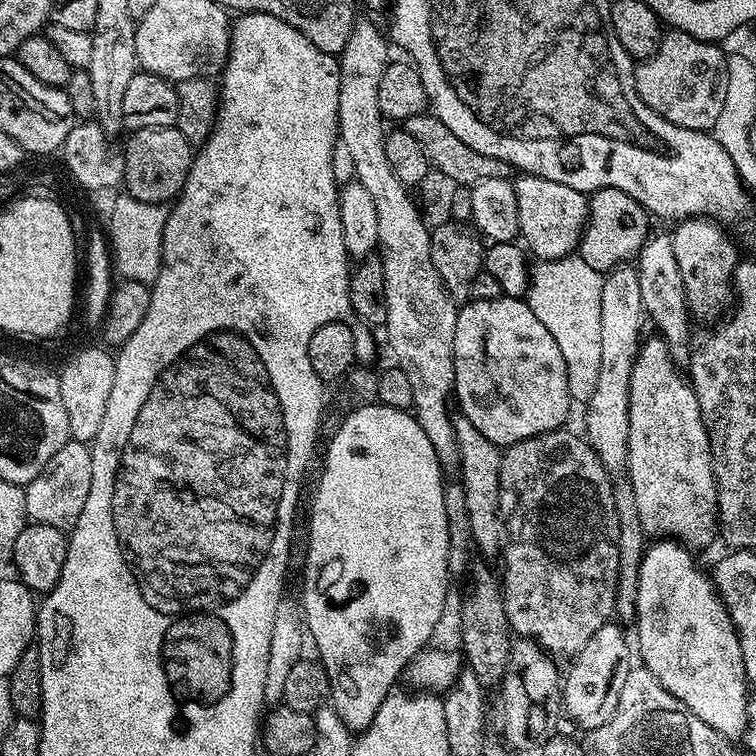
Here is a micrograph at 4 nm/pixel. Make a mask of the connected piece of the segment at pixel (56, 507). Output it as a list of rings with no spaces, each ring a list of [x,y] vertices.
[[[71,438],[46,462],[46,466],[24,488],[27,519],[34,524],[54,526],[61,530],[70,530],[78,522],[78,514],[82,514],[82,506],[86,506],[86,494],[90,494],[90,478],[94,474],[91,447],[83,440]]]

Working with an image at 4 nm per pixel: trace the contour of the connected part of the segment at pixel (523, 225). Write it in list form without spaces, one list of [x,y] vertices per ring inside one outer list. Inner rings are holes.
[[[527,174],[517,175],[513,188],[517,195],[519,239],[526,245],[527,251],[540,260],[557,260],[573,255],[579,249],[580,239],[588,224],[589,197],[570,186],[562,186],[562,182],[550,182],[550,178]]]

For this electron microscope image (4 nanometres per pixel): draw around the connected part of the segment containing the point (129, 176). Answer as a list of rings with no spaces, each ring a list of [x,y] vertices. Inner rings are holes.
[[[151,126],[138,129],[122,144],[124,178],[122,188],[127,195],[138,198],[138,202],[167,205],[175,201],[184,190],[190,174],[194,146],[174,126]]]

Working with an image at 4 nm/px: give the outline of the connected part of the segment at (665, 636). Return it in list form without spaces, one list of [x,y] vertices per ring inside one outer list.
[[[660,538],[655,542],[649,543],[644,550],[644,557],[640,563],[638,570],[638,598],[636,599],[636,619],[634,627],[637,628],[636,640],[640,643],[640,652],[638,648],[638,656],[642,659],[643,667],[650,669],[654,674],[654,678],[658,678],[658,682],[666,690],[670,690],[670,694],[674,694],[674,698],[678,698],[684,703],[685,709],[693,712],[698,718],[702,718],[704,722],[712,728],[718,730],[730,742],[736,742],[741,739],[746,730],[746,718],[748,717],[748,698],[750,695],[749,678],[744,669],[744,652],[740,648],[740,635],[736,633],[734,622],[730,618],[730,614],[726,610],[723,600],[720,599],[715,583],[707,571],[696,565],[693,549],[685,546],[681,541],[675,538]]]

